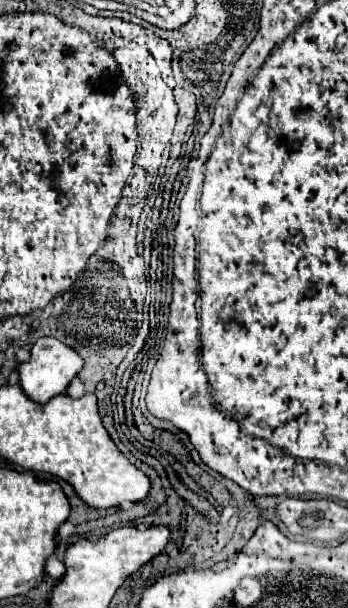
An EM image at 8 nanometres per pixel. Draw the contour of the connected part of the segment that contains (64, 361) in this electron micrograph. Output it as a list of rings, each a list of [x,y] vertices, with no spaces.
[[[38,338],[36,344],[32,346],[32,350],[30,350],[30,360],[20,362],[16,366],[16,370],[20,374],[20,388],[34,402],[48,402],[50,398],[62,394],[68,388],[70,380],[80,372],[82,364],[84,364],[82,358],[76,352],[72,352],[72,348],[62,344],[60,340],[56,340],[56,338]]]

